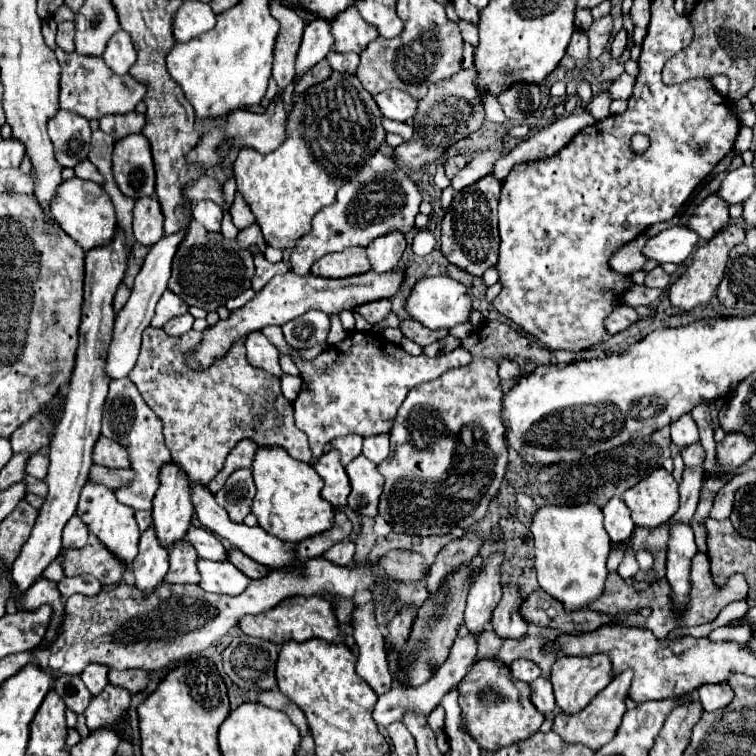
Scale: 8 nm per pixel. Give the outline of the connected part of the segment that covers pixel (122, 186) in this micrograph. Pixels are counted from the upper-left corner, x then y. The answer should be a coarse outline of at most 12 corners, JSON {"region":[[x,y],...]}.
{"region":[[143,134],[115,142],[113,176],[133,200],[155,194]]}

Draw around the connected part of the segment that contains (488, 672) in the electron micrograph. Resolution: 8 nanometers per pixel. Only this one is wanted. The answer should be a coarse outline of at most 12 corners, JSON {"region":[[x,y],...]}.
{"region":[[499,660],[459,682],[465,730],[481,750],[531,738],[543,714]]}

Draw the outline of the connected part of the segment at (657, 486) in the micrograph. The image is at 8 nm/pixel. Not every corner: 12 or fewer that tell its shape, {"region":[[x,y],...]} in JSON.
{"region":[[655,470],[623,494],[635,526],[657,528],[679,508],[673,474]]}

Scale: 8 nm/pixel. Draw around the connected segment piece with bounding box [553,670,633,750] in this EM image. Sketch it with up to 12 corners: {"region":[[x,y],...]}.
{"region":[[631,670],[615,676],[575,716],[553,720],[567,744],[611,742],[625,714]]}

